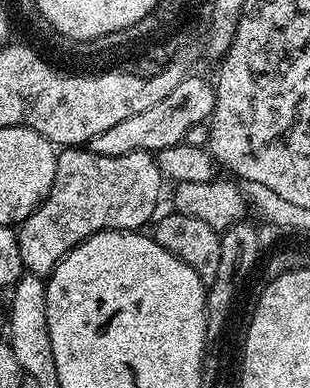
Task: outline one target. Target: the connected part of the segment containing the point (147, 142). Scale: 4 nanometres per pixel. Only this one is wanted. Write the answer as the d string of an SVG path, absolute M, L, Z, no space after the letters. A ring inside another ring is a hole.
M190 73L176 85L176 89L172 89L172 93L168 93L168 97L156 101L152 109L144 109L144 113L135 113L125 121L119 121L118 124L104 129L104 133L96 133L96 137L89 141L88 150L100 153L100 157L124 157L124 153L137 151L156 153L160 149L168 149L183 142L188 129L207 122L212 112L214 83Z

